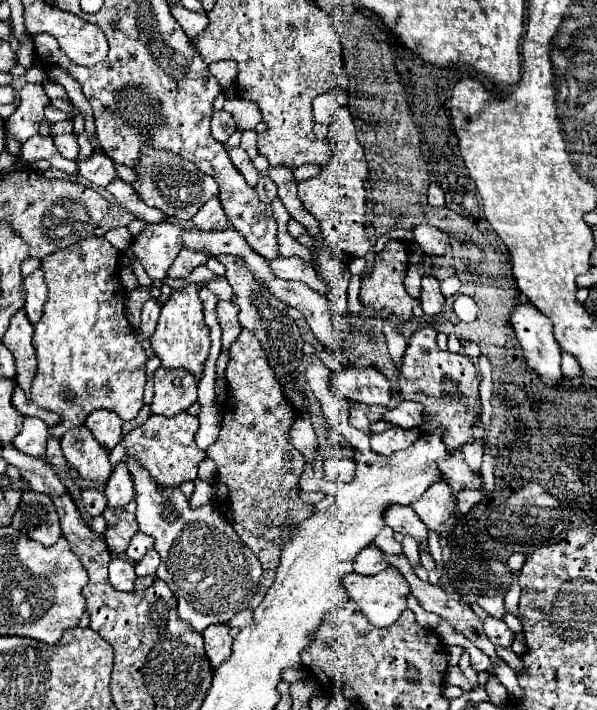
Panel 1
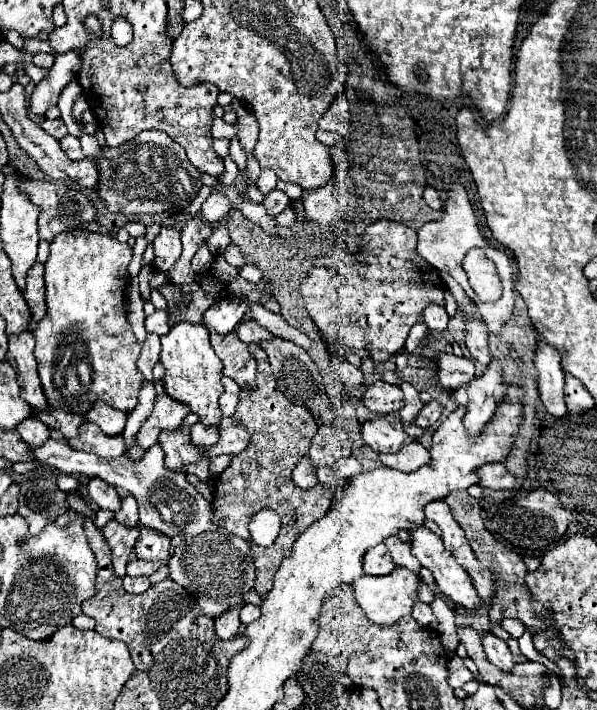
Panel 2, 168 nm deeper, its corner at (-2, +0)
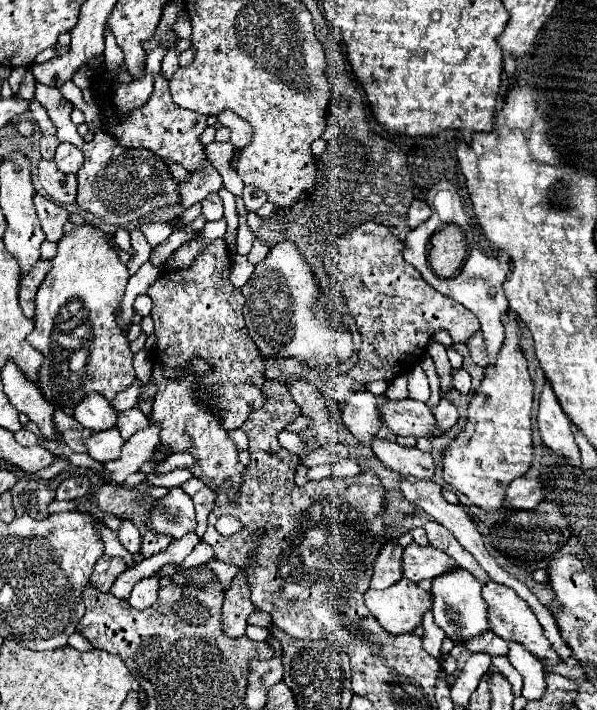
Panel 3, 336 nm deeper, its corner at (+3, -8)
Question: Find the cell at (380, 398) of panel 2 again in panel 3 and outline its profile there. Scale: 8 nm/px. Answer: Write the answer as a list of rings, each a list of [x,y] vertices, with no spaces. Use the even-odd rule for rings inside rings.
[[[384,399],[380,405],[382,421],[394,435],[412,435],[412,437],[434,437],[442,435],[442,431],[434,429],[434,417],[426,403],[414,399],[392,401]]]

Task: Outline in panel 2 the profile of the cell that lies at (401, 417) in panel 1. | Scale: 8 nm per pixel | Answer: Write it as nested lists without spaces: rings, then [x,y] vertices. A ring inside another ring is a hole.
[[[429,401],[429,403],[423,405],[423,409],[419,411],[419,415],[417,415],[417,419],[415,419],[415,425],[427,429],[427,427],[431,427],[431,425],[437,423],[437,419],[441,417],[441,413],[443,413],[443,405],[441,405],[439,401]]]

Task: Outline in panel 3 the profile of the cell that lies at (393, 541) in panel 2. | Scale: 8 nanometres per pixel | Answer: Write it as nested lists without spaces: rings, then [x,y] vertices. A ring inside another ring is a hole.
[[[410,543],[402,555],[404,577],[414,583],[420,583],[422,579],[438,577],[450,571],[452,567],[456,567],[456,561],[452,561],[446,553],[434,549],[432,545],[420,547],[416,543]]]

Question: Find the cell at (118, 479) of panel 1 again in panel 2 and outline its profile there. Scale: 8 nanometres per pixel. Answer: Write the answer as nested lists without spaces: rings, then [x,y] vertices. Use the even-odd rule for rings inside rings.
[[[131,495],[129,497],[123,497],[121,509],[115,513],[115,521],[119,521],[121,525],[127,525],[127,527],[137,527],[139,525],[137,501]]]

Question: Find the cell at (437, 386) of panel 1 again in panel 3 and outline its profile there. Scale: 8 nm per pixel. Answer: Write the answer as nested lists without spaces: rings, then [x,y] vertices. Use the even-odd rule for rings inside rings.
[[[454,369],[452,379],[454,379],[454,387],[460,393],[470,393],[470,375],[464,369]]]

